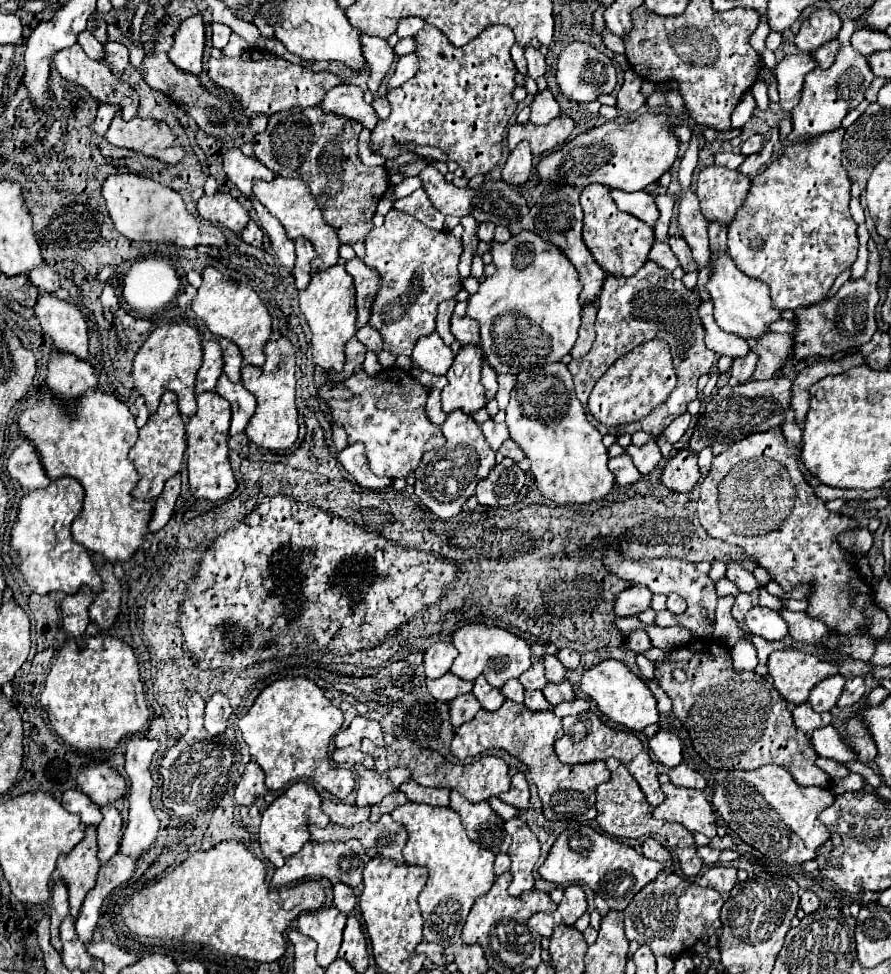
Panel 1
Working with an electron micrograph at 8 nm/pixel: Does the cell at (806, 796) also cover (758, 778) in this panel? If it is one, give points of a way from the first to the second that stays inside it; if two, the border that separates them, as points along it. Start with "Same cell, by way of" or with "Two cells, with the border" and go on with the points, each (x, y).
Same cell, by way of (779, 799)

